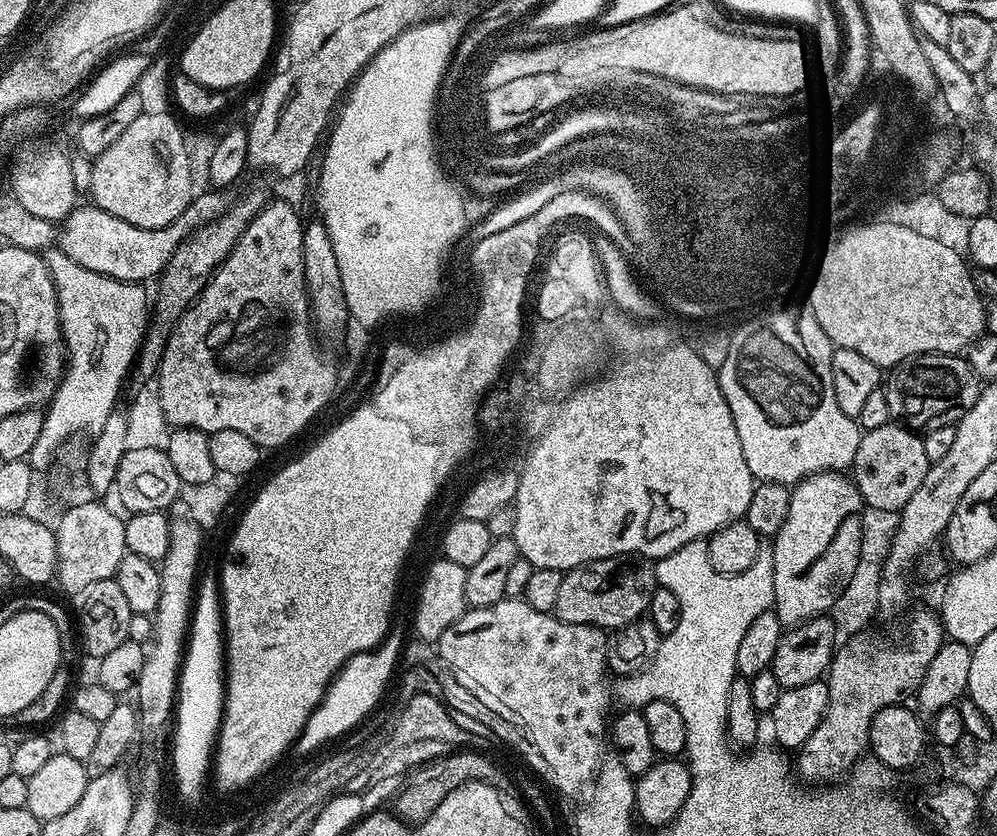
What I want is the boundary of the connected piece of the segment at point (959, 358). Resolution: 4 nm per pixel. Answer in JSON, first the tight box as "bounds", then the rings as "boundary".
{"bounds":[883,352,981,430],"boundary":[[[938,352],[904,360],[887,373],[883,385],[892,420],[913,430],[927,430],[941,422],[955,425],[974,406],[981,387],[976,372],[963,355]]]}

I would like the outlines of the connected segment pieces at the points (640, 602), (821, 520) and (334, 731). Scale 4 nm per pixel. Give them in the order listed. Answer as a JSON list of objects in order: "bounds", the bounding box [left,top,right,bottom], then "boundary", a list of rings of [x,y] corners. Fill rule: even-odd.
[{"bounds":[554,554,657,630],"boundary":[[[635,554],[602,558],[564,573],[554,615],[571,624],[589,624],[605,630],[624,628],[649,611],[651,596],[657,587],[656,569],[651,559]]]},{"bounds":[770,472,866,630],"boundary":[[[819,472],[808,476],[795,485],[791,493],[786,522],[782,522],[770,544],[774,562],[774,611],[781,625],[788,630],[797,627],[798,614],[792,614],[792,608],[788,608],[788,604],[784,606],[786,580],[800,572],[824,548],[842,516],[850,516],[854,510],[863,513],[866,508],[856,485],[847,475],[839,472]]]},{"bounds":[294,622,406,756],"boundary":[[[399,622],[393,623],[389,627],[387,636],[376,648],[355,655],[343,665],[339,674],[333,677],[332,683],[328,685],[319,706],[304,723],[304,728],[294,745],[295,752],[304,756],[314,750],[319,751],[323,745],[331,743],[359,727],[374,712],[396,664],[399,665],[406,643],[405,634],[406,632]]]}]

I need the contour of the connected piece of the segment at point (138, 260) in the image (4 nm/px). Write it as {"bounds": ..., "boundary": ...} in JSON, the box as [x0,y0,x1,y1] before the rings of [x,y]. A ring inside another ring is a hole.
{"bounds":[58,190,225,284],"boundary":[[[220,190],[207,191],[201,196],[200,193],[193,195],[186,210],[182,210],[182,214],[178,214],[170,226],[162,226],[158,230],[130,226],[130,222],[122,222],[122,218],[114,218],[114,214],[106,214],[106,210],[95,206],[77,206],[62,222],[58,246],[67,256],[74,258],[78,266],[86,266],[86,270],[94,270],[94,274],[128,280],[131,284],[155,281],[174,256],[174,250],[178,250],[192,233],[217,220],[224,212],[225,193]]]}

